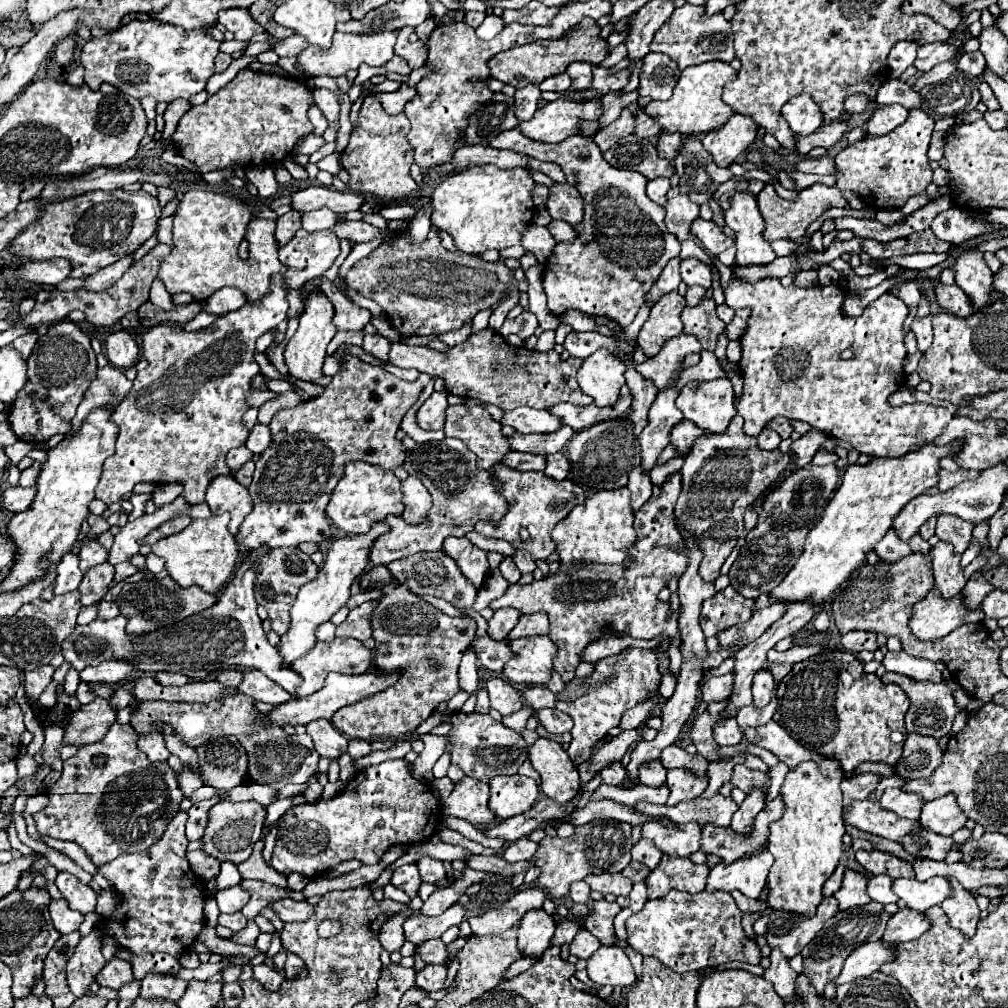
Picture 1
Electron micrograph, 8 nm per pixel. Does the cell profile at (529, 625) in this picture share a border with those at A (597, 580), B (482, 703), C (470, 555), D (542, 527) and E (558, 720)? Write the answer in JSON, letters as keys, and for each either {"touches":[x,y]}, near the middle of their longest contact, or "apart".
{"A":{"touches":[545,614]},"B":"apart","C":"apart","D":"apart","E":"apart"}

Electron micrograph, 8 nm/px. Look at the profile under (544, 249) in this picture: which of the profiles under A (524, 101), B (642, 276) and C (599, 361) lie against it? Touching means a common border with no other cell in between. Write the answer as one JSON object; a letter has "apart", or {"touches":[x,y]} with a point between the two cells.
{"A":"apart","B":{"touches":[551,255]},"C":"apart"}

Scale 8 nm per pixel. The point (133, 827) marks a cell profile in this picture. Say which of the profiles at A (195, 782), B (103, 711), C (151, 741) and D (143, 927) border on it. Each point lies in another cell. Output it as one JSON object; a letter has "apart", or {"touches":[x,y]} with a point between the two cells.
{"A":{"touches":[179,787]},"B":{"touches":[101,737]},"C":{"touches":[146,754]},"D":{"touches":[146,848]}}

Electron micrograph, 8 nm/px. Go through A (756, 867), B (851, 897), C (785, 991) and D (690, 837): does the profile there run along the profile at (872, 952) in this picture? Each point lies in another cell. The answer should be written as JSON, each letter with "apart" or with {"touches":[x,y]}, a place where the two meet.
{"A":"apart","B":"apart","C":"apart","D":"apart"}

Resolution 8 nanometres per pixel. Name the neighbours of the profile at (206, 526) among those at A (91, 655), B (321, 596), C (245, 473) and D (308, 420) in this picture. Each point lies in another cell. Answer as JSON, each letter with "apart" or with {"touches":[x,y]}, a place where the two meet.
{"A":{"touches":[232,576]},"B":"apart","C":"apart","D":{"touches":[237,541]}}

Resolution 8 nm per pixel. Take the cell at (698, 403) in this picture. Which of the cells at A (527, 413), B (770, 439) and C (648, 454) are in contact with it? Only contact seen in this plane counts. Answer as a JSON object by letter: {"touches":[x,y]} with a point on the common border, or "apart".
{"A":"apart","B":"apart","C":{"touches":[678,407]}}

